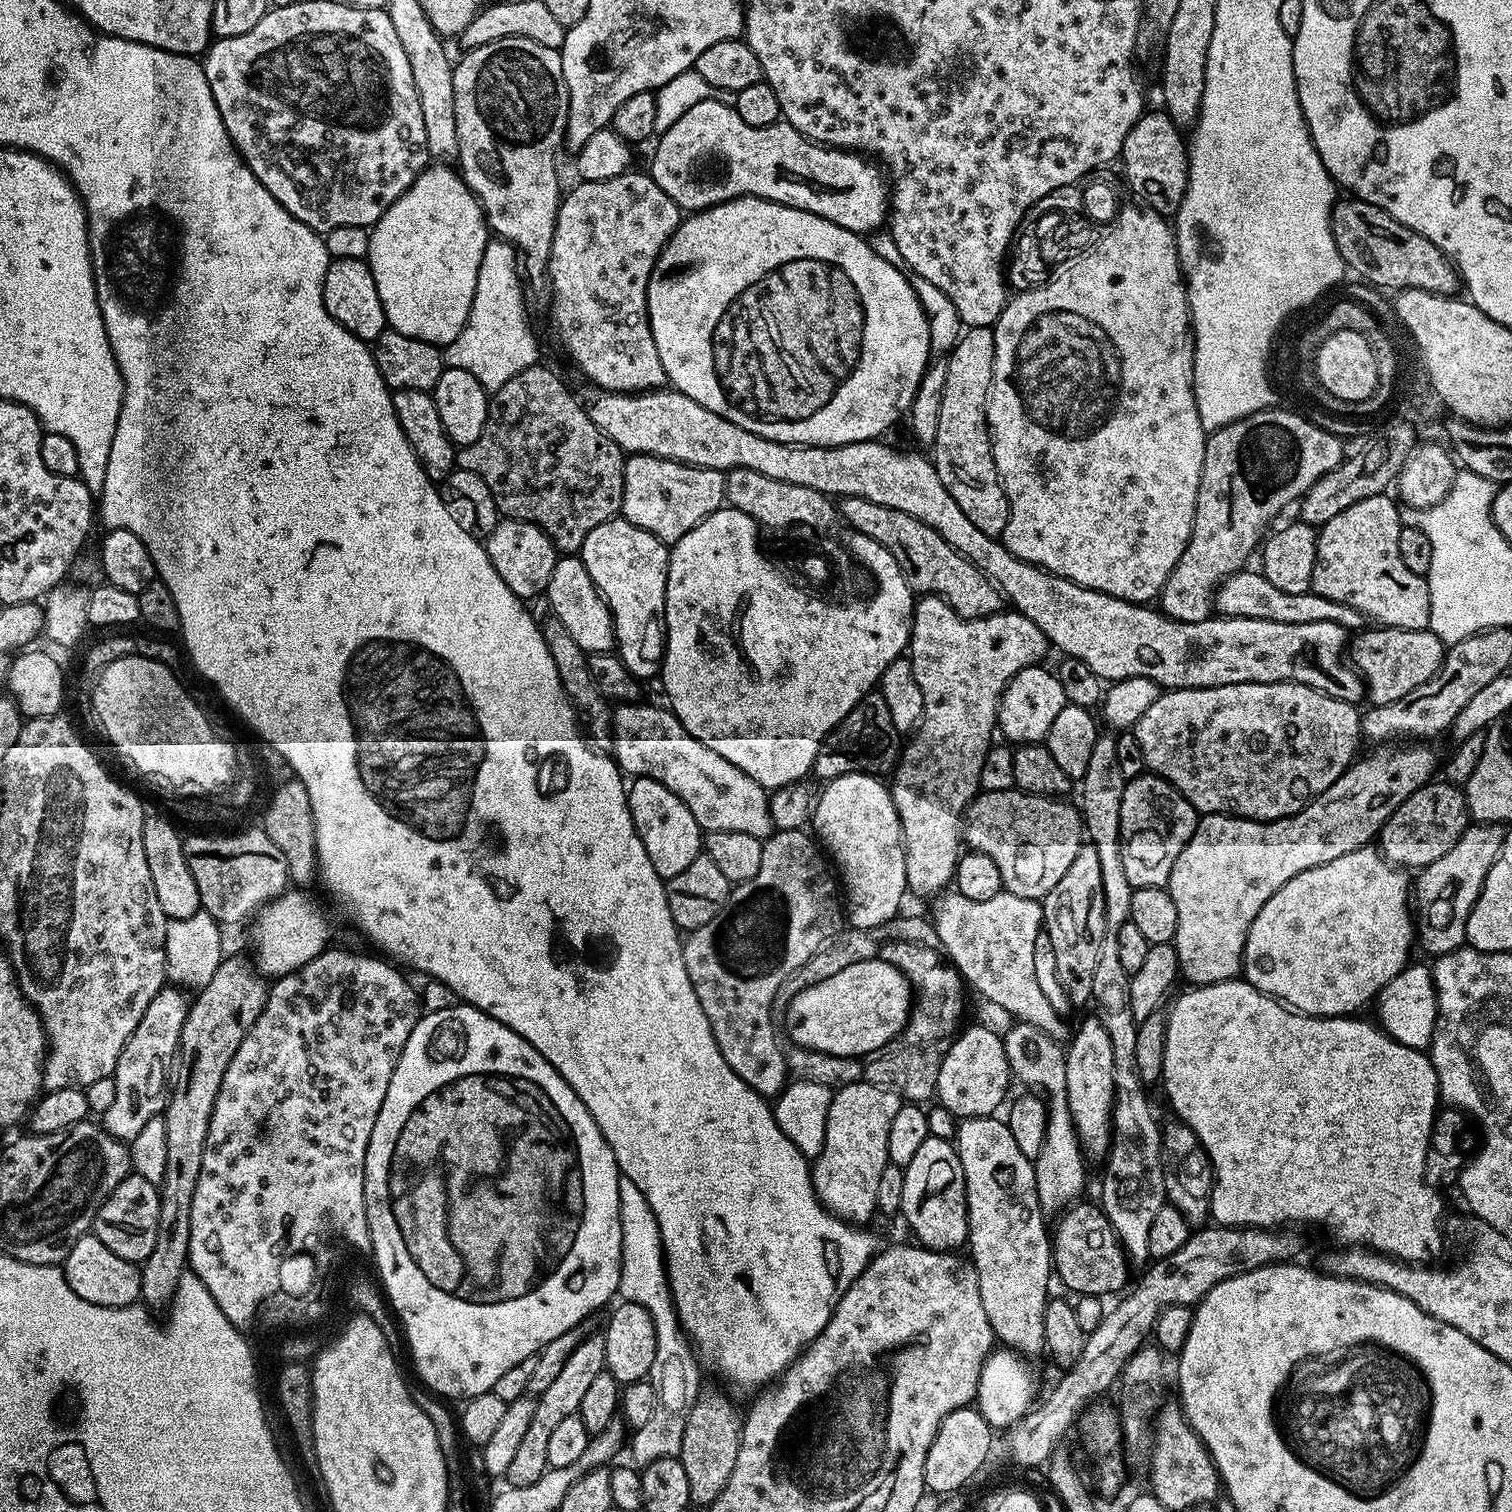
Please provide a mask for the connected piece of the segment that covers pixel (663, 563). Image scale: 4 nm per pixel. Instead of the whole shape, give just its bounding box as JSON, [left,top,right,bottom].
[579,518,669,682]

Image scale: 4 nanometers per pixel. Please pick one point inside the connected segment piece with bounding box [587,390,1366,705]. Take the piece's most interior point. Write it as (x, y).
(1118, 640)

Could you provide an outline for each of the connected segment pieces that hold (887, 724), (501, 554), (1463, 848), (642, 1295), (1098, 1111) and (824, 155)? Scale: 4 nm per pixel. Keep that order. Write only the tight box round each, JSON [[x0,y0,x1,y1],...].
[[811,690,902,782],[486,519,558,602],[1414,822,1505,958],[618,1176,672,1305],[1064,1014,1115,1159],[650,100,890,234]]

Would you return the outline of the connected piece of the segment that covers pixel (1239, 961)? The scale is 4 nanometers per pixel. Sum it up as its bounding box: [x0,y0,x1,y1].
[1166,742,1436,985]

